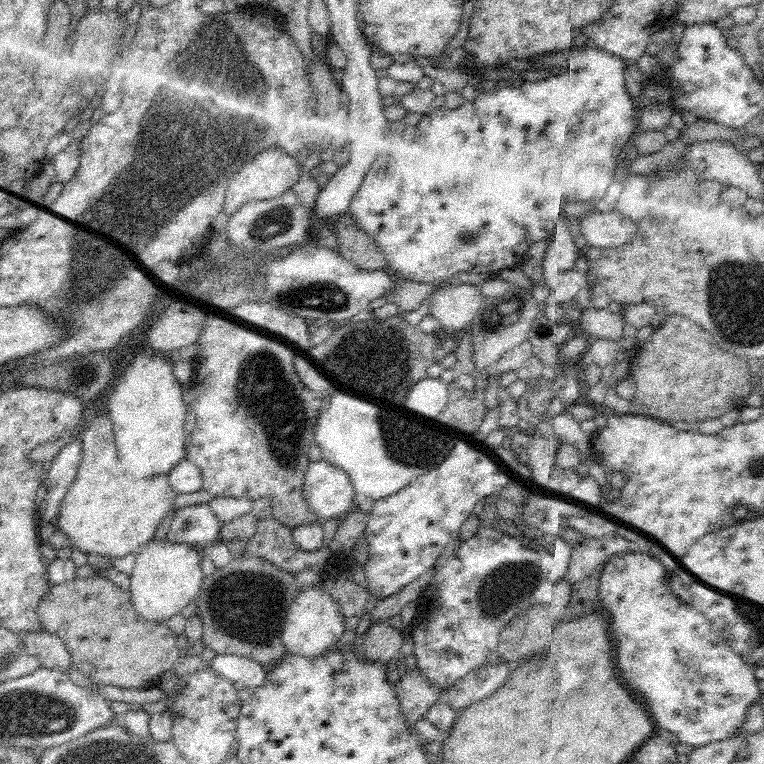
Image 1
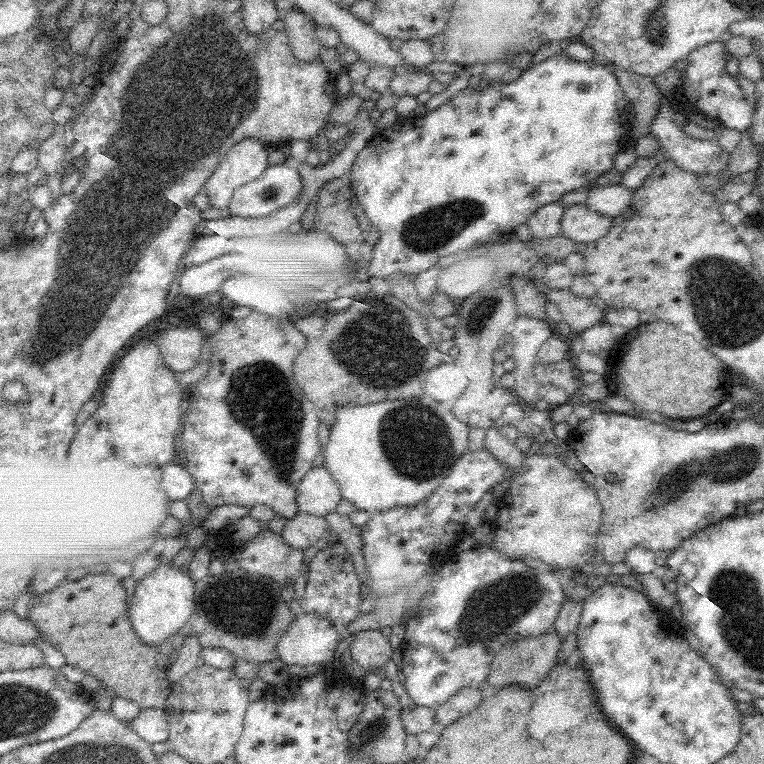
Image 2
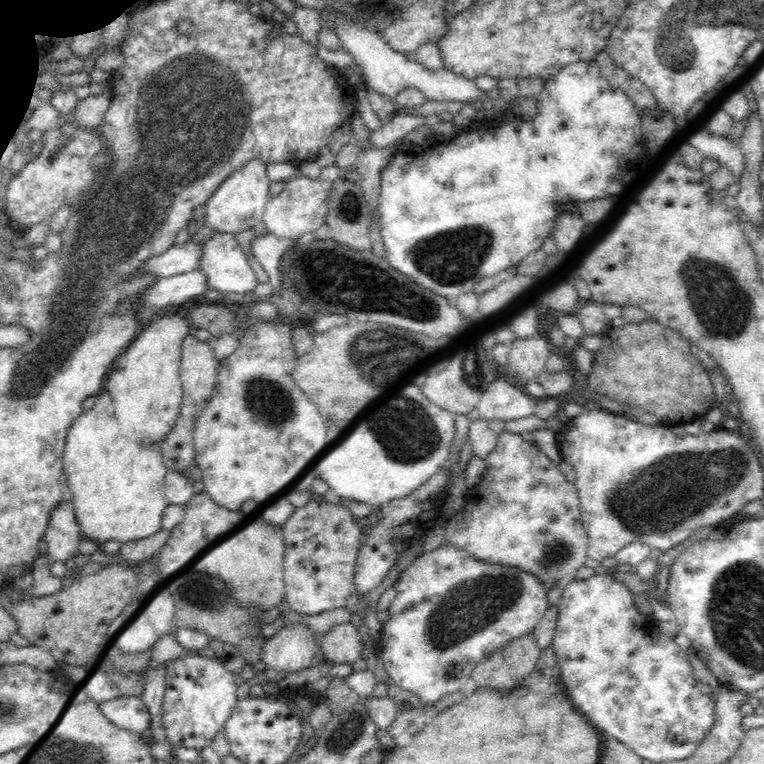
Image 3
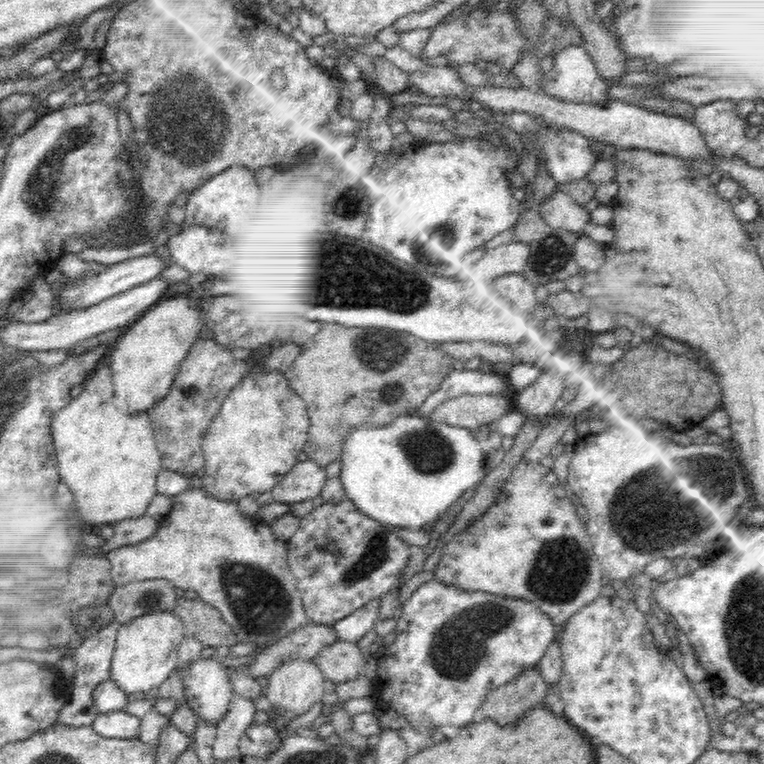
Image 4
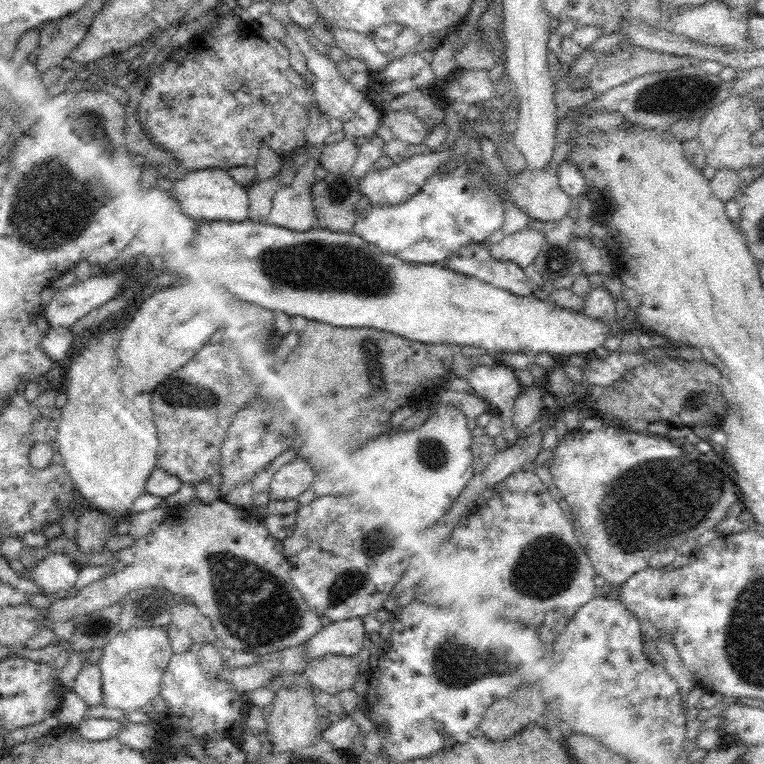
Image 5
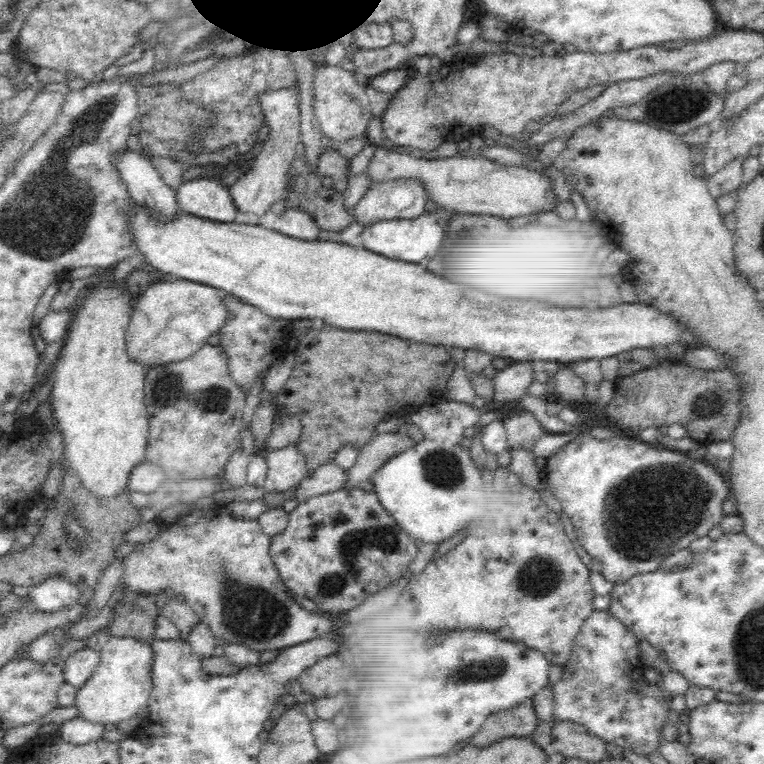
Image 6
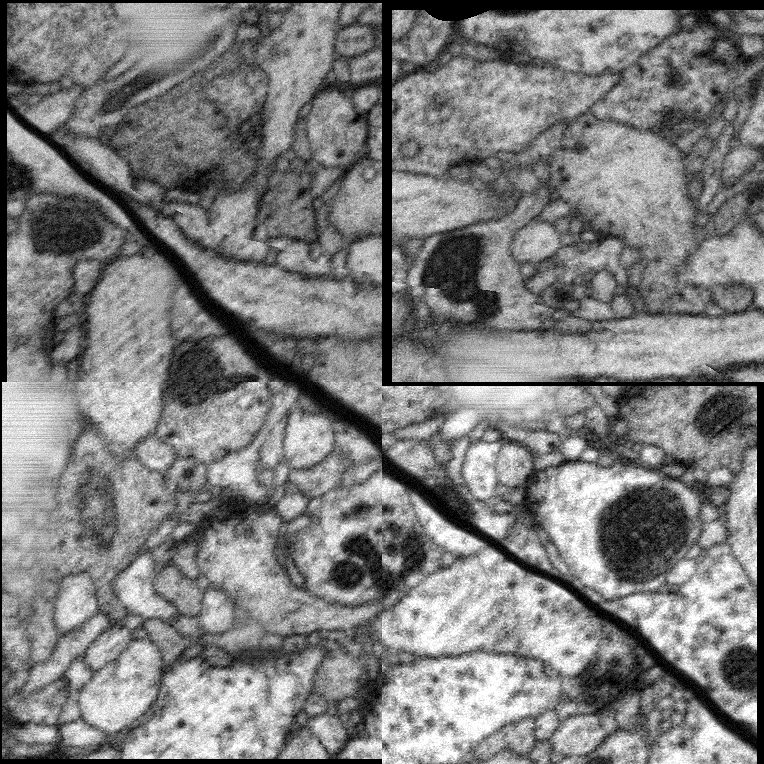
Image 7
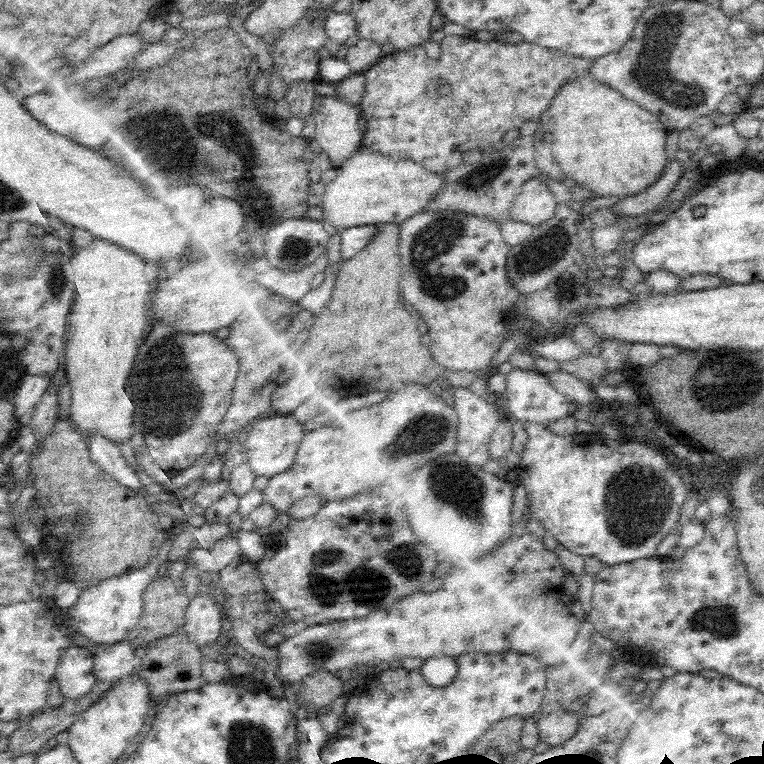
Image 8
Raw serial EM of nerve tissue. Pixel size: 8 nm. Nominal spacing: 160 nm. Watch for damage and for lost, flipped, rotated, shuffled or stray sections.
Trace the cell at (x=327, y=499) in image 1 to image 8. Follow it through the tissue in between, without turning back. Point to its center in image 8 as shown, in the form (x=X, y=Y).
(x=272, y=444)

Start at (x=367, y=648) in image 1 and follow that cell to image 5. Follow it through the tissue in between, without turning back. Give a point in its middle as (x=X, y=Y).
(x=333, y=674)

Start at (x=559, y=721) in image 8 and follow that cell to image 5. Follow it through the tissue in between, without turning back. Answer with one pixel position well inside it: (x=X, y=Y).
(x=603, y=763)

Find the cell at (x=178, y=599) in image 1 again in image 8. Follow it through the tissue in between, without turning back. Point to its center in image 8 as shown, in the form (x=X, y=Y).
(x=101, y=734)

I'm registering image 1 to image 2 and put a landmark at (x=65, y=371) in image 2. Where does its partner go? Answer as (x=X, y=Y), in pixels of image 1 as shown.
(x=70, y=364)

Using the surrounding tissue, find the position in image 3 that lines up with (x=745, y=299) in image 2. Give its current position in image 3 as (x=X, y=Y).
(x=741, y=292)

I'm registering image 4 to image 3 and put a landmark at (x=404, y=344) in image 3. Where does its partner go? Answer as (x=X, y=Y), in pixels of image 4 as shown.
(x=393, y=331)

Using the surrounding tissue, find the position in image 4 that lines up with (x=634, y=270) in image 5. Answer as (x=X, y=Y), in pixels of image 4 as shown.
(x=633, y=270)

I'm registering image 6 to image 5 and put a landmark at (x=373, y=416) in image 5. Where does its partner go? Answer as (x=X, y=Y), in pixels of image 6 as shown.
(x=376, y=419)

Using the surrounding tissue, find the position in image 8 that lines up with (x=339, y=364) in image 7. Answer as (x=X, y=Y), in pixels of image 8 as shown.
(x=330, y=324)

